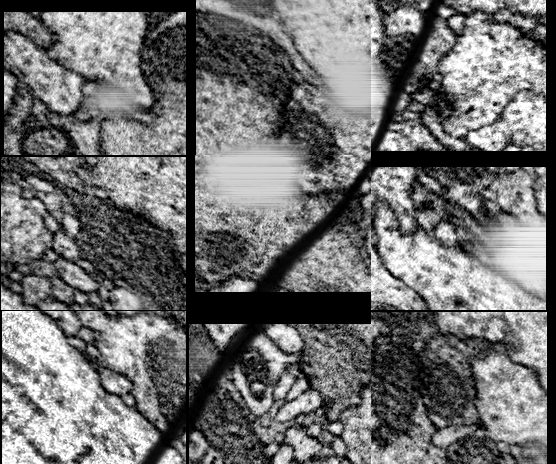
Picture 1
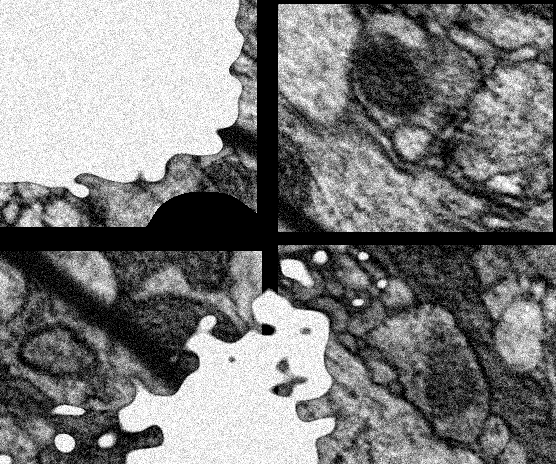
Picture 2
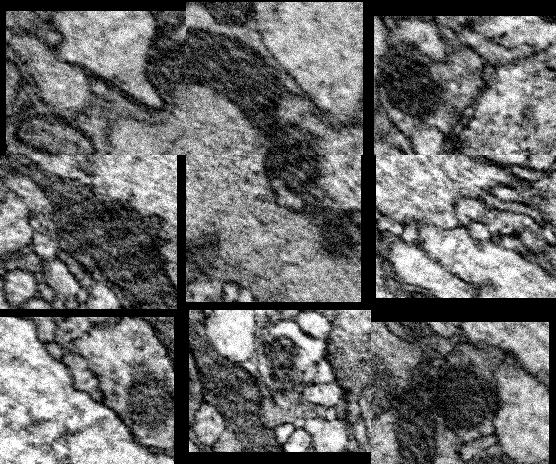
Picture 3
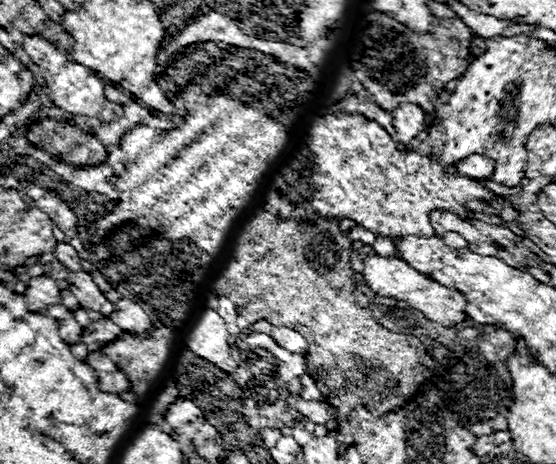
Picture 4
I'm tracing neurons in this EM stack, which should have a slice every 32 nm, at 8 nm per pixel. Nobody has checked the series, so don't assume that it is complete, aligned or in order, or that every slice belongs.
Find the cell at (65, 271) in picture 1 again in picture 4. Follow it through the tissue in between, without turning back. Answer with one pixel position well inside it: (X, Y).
(90, 295)

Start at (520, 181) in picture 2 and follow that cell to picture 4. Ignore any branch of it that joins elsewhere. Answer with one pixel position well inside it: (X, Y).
(475, 167)

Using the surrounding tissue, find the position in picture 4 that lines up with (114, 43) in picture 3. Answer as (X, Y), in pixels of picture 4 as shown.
(122, 44)

